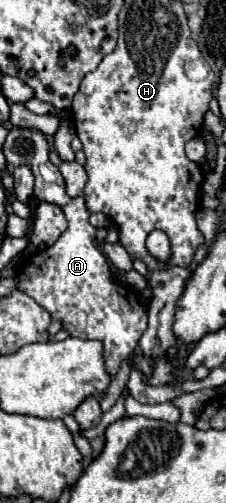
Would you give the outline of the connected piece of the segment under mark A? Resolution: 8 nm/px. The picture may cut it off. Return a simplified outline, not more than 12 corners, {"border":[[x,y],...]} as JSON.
{"border":[[84,199],[24,265],[18,289],[116,375],[148,325],[112,281]]}

